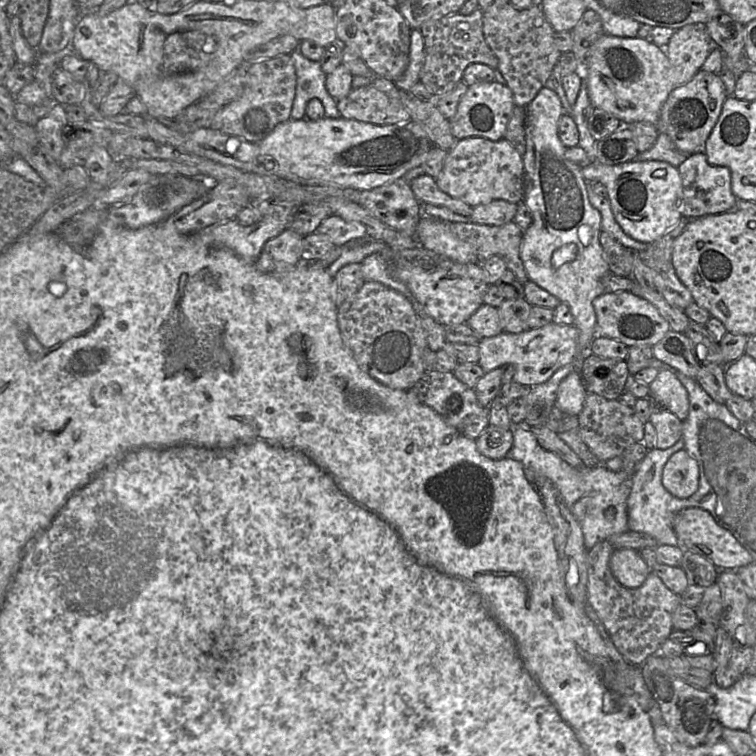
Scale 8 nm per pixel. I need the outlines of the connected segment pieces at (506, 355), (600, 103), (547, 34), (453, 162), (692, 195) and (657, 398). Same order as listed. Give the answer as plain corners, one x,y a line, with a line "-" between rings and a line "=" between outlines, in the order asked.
554,322
518,334
502,332
480,340
478,364
485,373
505,365
513,365
515,382
525,386
538,385
547,381
561,367
575,361
578,354
577,338
578,329
574,325
=
604,33
589,50
581,71
594,108
612,114
623,125
633,122
656,125
662,105
675,87
669,80
670,68
665,50
649,38
617,37
=
493,2
483,11
483,33
498,58
498,69
513,93
515,105
526,107
544,87
561,56
554,42
554,29
541,5
520,10
511,3
=
483,137
459,139
448,150
443,169
435,182
440,190
472,208
493,200
518,204
524,198
523,156
505,139
498,141
=
703,151
691,154
678,167
682,181
680,212
684,218
697,218
720,214
735,209
737,198
731,189
731,172
728,167
711,165
=
660,370
649,385
649,398
684,421
689,412
689,396
673,370

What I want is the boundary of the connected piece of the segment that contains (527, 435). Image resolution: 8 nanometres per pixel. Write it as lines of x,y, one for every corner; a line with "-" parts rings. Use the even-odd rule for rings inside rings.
512,423
512,431
513,446
505,458
521,462
526,477
533,486
537,477
547,477
557,486
566,506
580,524
587,550
614,534
628,531
627,499
632,490
633,470
612,471
605,464
592,468
575,468
554,452
545,450
525,423
-
609,507
616,510
613,520
608,520
605,516

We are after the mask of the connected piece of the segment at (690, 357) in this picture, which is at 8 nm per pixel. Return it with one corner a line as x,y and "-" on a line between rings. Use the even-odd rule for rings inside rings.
671,329
653,348
653,356
690,378
696,379
700,362
693,354
693,346
689,338

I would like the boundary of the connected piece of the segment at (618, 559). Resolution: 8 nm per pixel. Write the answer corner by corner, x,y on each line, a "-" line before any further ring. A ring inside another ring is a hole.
634,549
614,550
609,561
613,576
625,588
639,588
650,574
640,553

